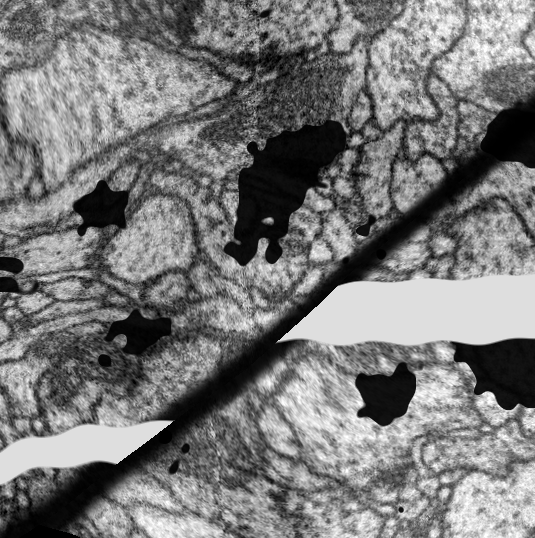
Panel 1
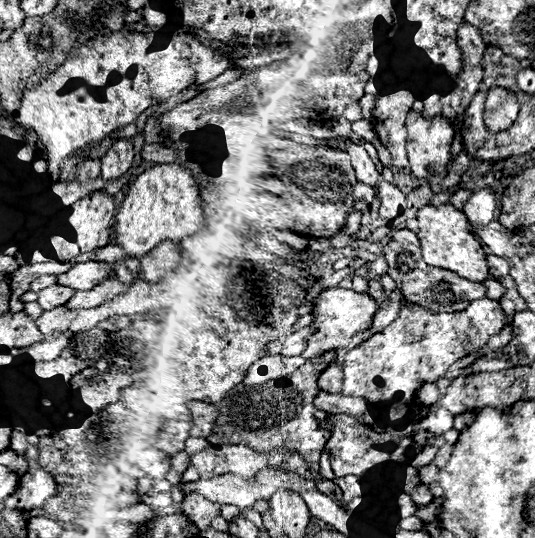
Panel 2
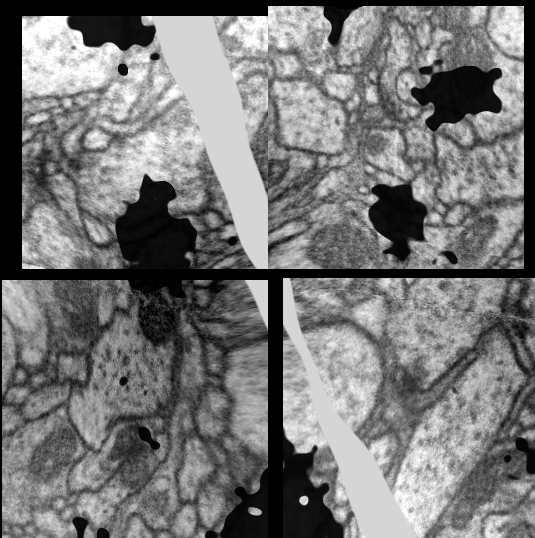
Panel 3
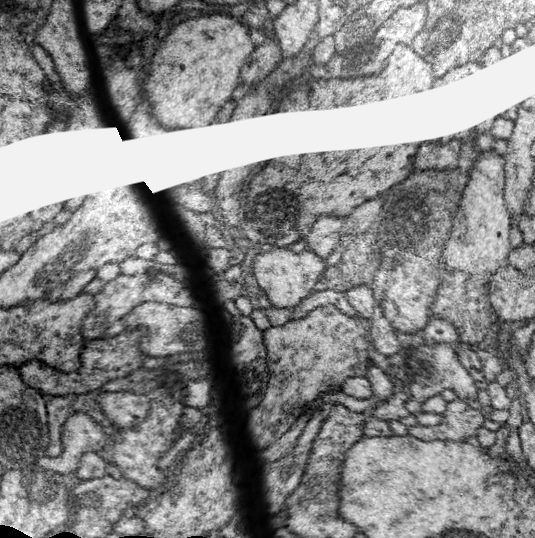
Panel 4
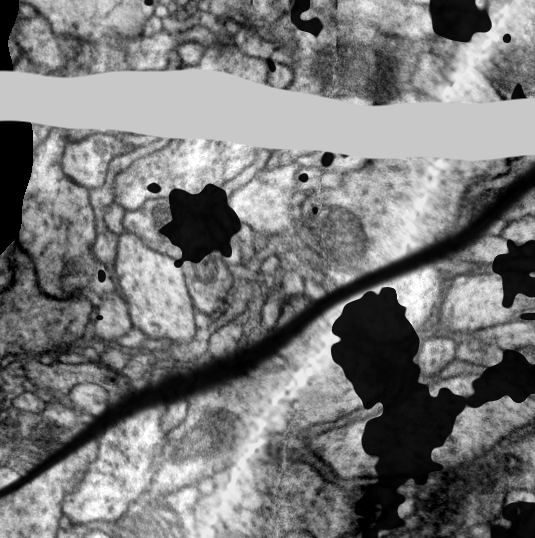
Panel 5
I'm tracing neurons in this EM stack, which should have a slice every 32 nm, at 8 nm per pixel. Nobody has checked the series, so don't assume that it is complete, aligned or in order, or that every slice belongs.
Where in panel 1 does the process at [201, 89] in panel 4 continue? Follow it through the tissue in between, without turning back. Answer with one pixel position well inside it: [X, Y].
[156, 233]

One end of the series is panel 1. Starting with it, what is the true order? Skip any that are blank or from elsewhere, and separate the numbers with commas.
1, 2, 5, 3, 4

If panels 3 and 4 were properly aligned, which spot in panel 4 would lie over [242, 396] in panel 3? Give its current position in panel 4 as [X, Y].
[231, 74]

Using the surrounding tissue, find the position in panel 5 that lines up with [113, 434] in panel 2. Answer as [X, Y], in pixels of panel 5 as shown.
[521, 72]

